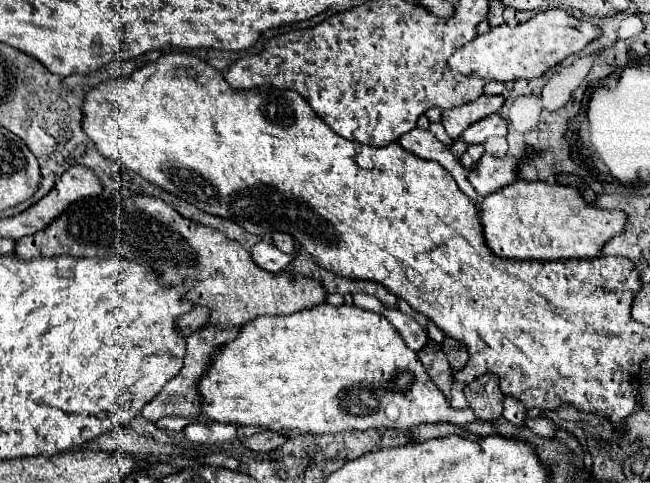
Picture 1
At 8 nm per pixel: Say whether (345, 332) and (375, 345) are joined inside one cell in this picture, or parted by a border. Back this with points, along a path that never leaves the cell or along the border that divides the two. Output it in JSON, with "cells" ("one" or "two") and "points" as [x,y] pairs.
{"cells":"one","points":[[360,338]]}

